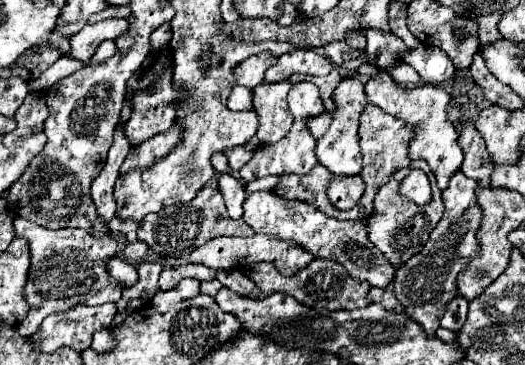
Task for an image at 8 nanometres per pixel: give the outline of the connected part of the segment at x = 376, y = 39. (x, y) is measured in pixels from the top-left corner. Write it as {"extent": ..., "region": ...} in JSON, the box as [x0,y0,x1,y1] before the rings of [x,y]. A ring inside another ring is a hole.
{"extent":[363,29,409,69],"region":[[[363,29],[363,35],[367,39],[365,55],[369,65],[377,69],[389,69],[403,63],[401,59],[397,59],[397,55],[409,51],[409,47],[395,33],[379,31],[379,29]]]}

